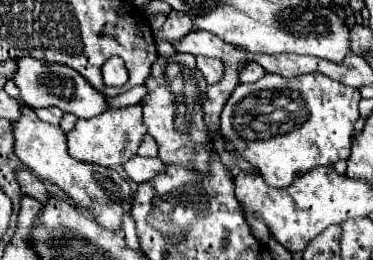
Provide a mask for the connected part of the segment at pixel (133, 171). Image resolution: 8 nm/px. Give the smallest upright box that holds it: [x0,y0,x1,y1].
[123,156,165,182]

